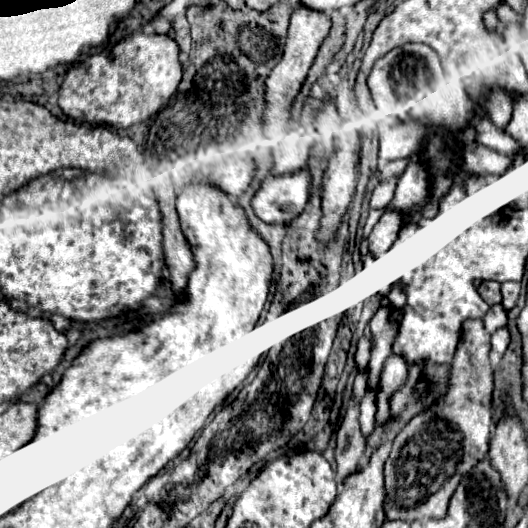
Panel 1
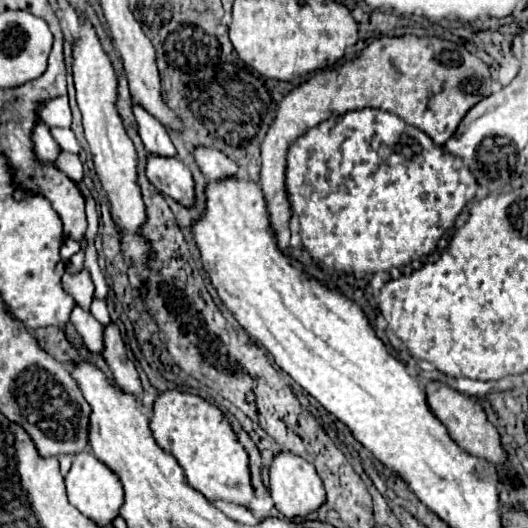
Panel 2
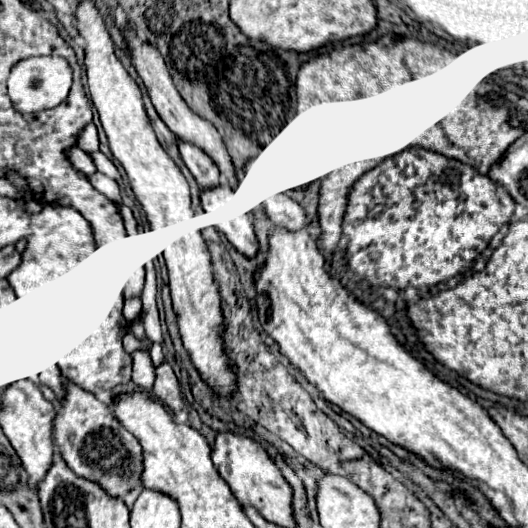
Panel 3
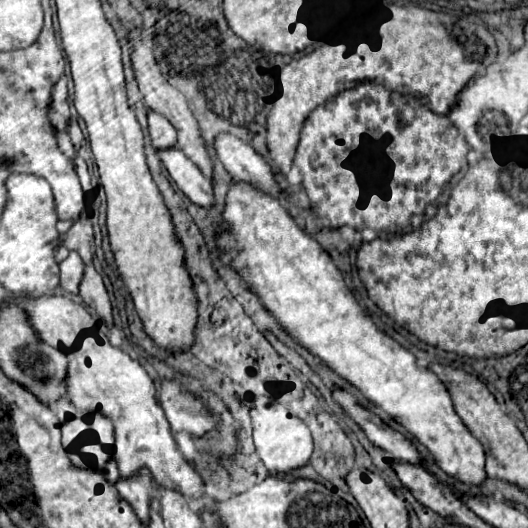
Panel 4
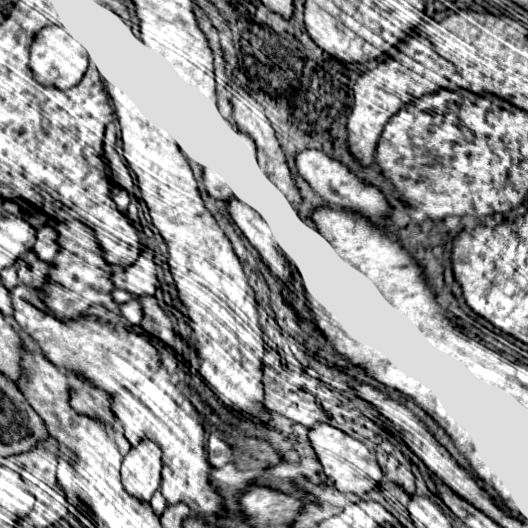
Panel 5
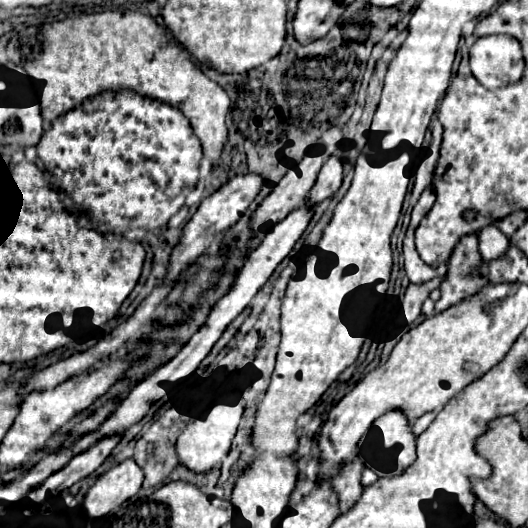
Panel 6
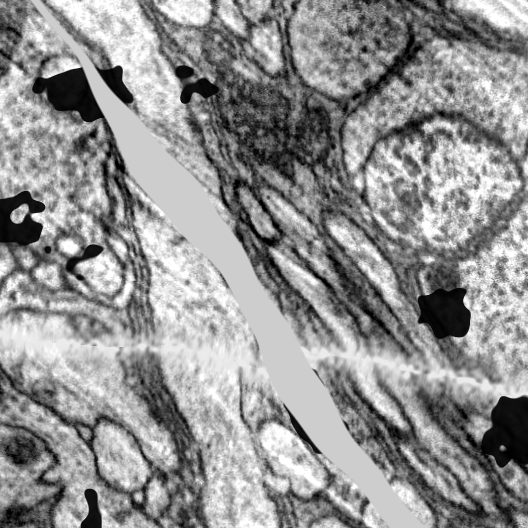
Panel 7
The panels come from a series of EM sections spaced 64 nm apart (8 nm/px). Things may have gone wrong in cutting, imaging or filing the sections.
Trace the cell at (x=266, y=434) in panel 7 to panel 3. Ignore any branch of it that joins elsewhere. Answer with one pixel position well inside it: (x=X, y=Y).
(x=347, y=515)

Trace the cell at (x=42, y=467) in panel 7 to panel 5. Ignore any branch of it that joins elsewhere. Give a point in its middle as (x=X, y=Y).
(x=38, y=468)

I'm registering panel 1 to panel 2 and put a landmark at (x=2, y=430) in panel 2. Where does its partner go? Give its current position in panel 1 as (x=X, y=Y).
(x=474, y=479)

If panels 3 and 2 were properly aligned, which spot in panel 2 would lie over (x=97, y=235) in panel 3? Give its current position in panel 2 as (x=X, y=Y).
(x=64, y=226)

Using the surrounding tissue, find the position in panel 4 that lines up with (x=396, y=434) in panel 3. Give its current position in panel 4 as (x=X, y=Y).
(x=338, y=377)

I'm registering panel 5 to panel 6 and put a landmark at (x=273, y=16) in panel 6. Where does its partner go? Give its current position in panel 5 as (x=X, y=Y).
(x=319, y=3)

